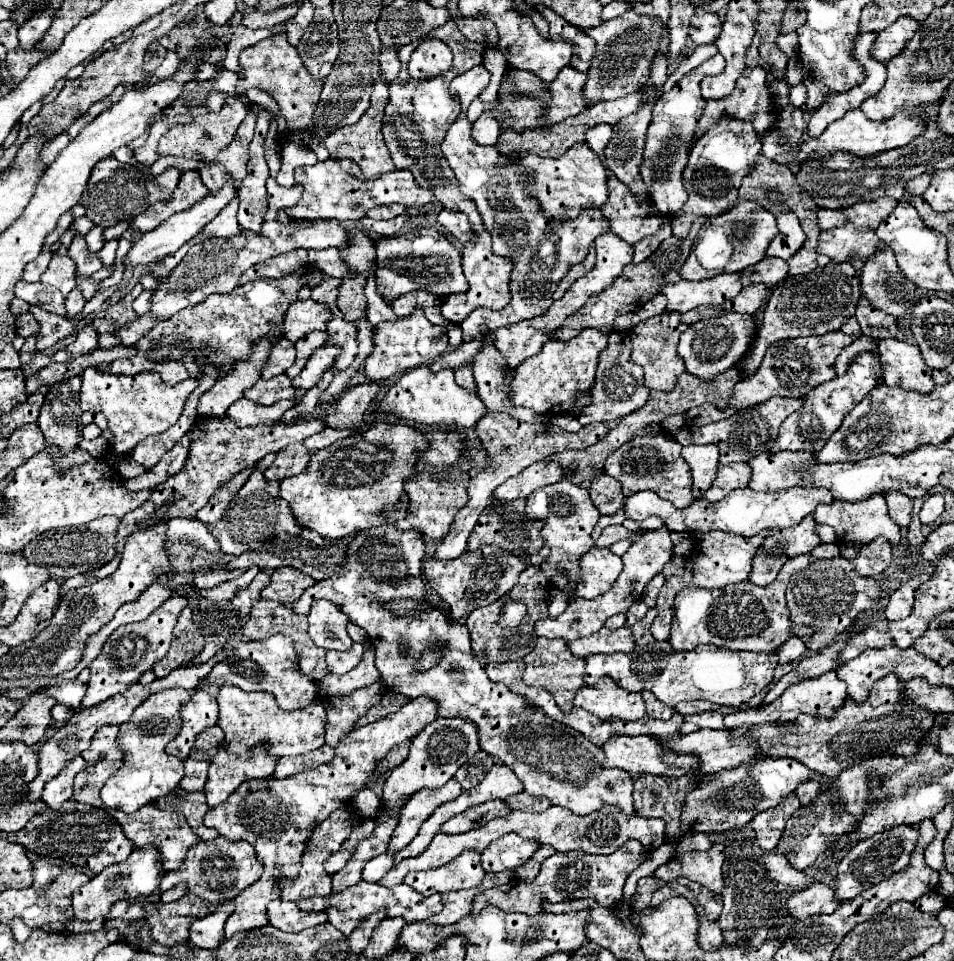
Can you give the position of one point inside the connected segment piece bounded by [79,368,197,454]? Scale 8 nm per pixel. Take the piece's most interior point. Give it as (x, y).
(138, 406)

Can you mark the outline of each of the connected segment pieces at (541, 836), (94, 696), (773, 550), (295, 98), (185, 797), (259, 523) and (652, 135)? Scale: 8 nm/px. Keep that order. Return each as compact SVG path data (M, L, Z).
M551 806L545 812L519 812L513 810L509 816L491 820L489 824L475 828L473 832L465 832L461 836L445 836L443 832L439 832L433 842L429 844L429 848L417 856L417 858L407 858L403 862L399 862L397 866L393 866L387 876L383 876L379 880L379 884L385 884L387 888L393 888L397 884L403 882L407 872L413 870L433 870L439 868L447 862L451 862L453 858L457 858L463 850L479 850L483 852L493 840L515 832L525 840L535 840L541 846L553 846L557 852L569 852L569 850L583 850L587 854L613 854L619 846L623 846L627 840L639 840L647 852L657 850L663 842L665 842L665 822L657 820L657 818L643 818L643 816L625 816L623 812L619 812L619 808L601 808L597 812L591 812L587 816L577 816L561 806Z
M173 594L169 600L165 600L147 620L143 622L135 622L135 624L125 624L125 626L119 626L111 636L109 640L105 642L103 650L101 650L101 656L97 656L91 664L89 664L89 670L91 670L91 680L87 684L87 694L83 698L83 704L75 710L83 710L83 708L89 708L89 706L95 706L107 698L111 698L113 694L119 694L119 692L125 692L131 684L137 684L139 678L147 672L147 670L153 670L155 664L167 654L169 650L169 644L173 640L173 628L175 628L175 622L177 622L177 616L179 612L187 606L187 598L185 596L177 596Z
M813 514L805 516L805 520L801 520L801 524L793 528L787 530L773 528L765 536L761 548L757 548L749 580L759 586L771 584L787 560L799 554L811 554L811 550L819 542L821 538L817 534L817 522L813 520Z
M285 34L269 36L255 46L249 46L241 52L239 58L239 84L237 84L237 96L245 96L247 90L259 88L267 94L271 94L279 106L279 114L287 120L287 128L291 130L307 130L313 128L313 110L319 102L321 94L321 82L313 82L311 74L305 70L297 50L287 42Z
M175 788L163 802L161 802L161 800L159 800L159 802L155 800L155 806L161 808L161 804L167 806L169 810L181 812L181 814L187 818L187 822L189 822L189 826L193 828L193 832L195 832L201 840L213 840L213 838L219 836L217 830L203 826L203 816L205 816L207 810L209 810L207 800L205 800L205 792L185 792L185 790L181 790L181 788Z
M255 470L251 474L251 478L245 482L245 486L229 502L221 520L217 524L207 526L207 528L215 536L215 540L219 542L221 552L231 554L231 556L239 556L247 550L259 550L265 542L269 542L273 538L273 534L279 534L279 532L299 534L303 530L297 524L289 504L279 496L279 482L265 480L261 470Z
M715 54L705 64L697 66L693 72L685 74L673 86L673 92L669 92L669 94L665 92L665 96L661 96L653 108L653 122L647 130L645 164L641 164L641 172L645 172L645 186L649 188L651 200L665 214L677 212L687 200L687 192L683 188L681 174L685 170L685 164L689 160L689 152L693 146L693 144L689 144L689 140L693 140L693 132L697 130L697 120L701 118L703 108L705 108L705 98L701 96L699 84L705 76L715 76L715 74L723 72L723 68L725 68L725 58L721 54Z

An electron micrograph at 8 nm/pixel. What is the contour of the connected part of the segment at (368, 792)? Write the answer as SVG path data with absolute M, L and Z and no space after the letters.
M363 788L361 792L357 792L357 796L353 796L353 806L361 816L375 818L381 808L381 800L371 788Z

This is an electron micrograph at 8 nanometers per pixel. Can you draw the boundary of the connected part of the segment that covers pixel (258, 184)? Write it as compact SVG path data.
M261 112L255 128L255 136L249 148L247 176L239 186L239 214L237 220L241 228L259 232L263 226L263 214L267 210L267 162L263 156L263 142L269 130L269 114Z

